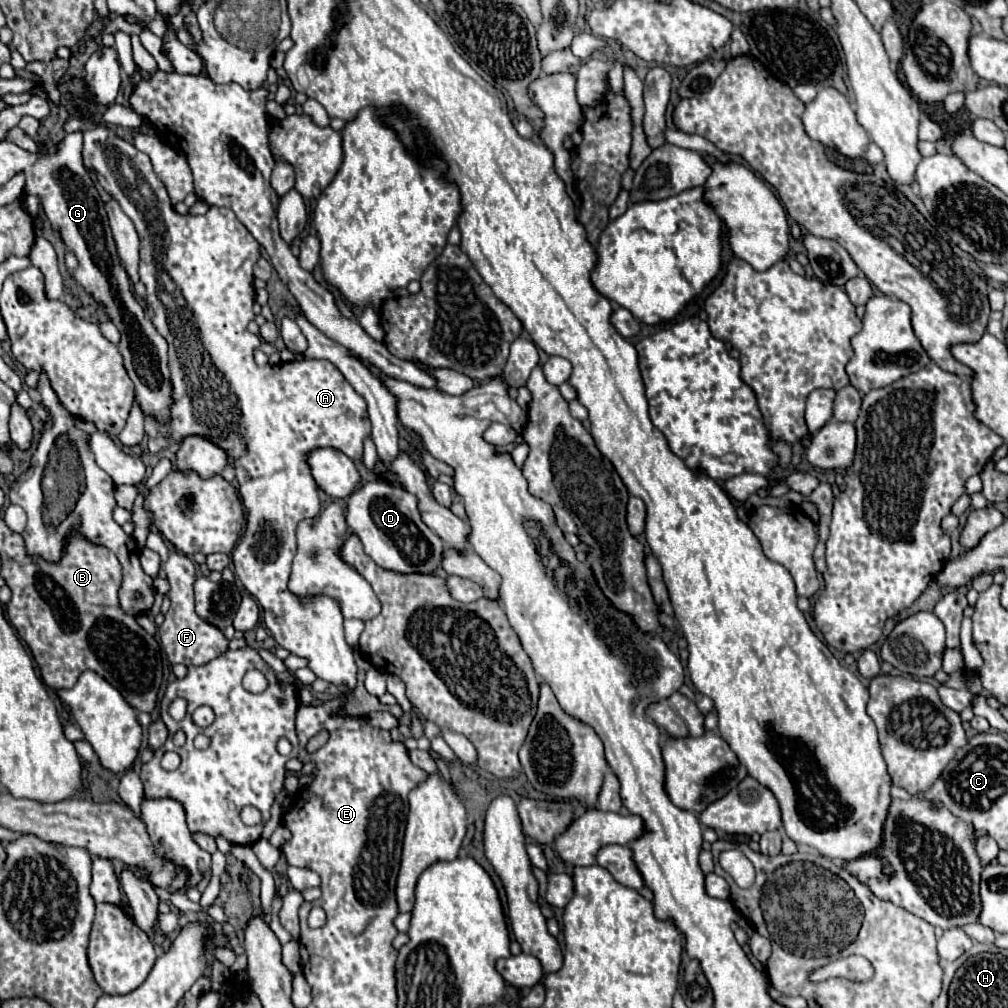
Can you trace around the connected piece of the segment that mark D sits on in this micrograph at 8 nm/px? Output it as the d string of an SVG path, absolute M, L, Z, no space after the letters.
M368 482L348 498L346 520L354 534L362 540L364 552L384 570L398 574L434 574L442 564L444 542L424 522L420 524L418 500L402 486L390 482Z

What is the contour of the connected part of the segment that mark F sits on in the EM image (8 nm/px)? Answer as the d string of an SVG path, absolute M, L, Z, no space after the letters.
M170 548L168 550L168 560L164 562L164 572L166 572L168 582L170 582L168 596L172 600L172 604L170 604L170 610L164 616L162 626L158 628L162 648L164 648L170 664L204 666L206 662L210 662L210 660L214 660L214 658L218 658L220 654L226 652L228 640L224 638L224 634L216 626L204 622L194 610L194 592L192 592L194 578L196 578L194 562L188 556Z

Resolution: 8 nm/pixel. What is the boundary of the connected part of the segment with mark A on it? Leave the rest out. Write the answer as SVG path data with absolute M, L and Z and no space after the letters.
M98 126L90 132L84 132L84 150L82 150L82 156L84 156L84 166L88 170L92 170L96 176L98 176L98 182L102 184L102 188L120 202L122 210L130 216L130 220L134 222L136 230L138 230L138 236L142 240L142 248L140 248L140 280L142 284L146 286L146 310L148 310L148 316L154 324L154 328L166 338L168 342L168 368L170 368L170 384L172 384L172 406L170 406L170 420L168 422L160 422L152 416L146 416L146 424L144 424L144 430L146 430L146 436L148 436L148 450L152 454L164 450L168 444L174 444L174 442L180 442L188 436L204 436L204 438L210 438L210 442L214 442L218 448L222 448L226 454L228 454L228 462L234 466L236 470L236 478L238 478L238 492L240 492L240 498L242 498L242 504L244 504L244 510L246 510L246 532L240 540L240 544L234 548L232 552L232 564L234 564L234 574L240 578L240 582L244 584L244 588L248 590L250 596L254 596L254 600L258 602L258 606L262 608L262 618L264 618L264 626L268 628L268 632L274 636L274 640L278 642L278 646L282 646L284 650L288 650L290 654L296 654L300 658L308 658L308 668L322 680L330 682L330 684L344 684L350 692L356 688L356 662L354 662L354 652L352 648L346 644L344 640L344 628L342 628L342 612L340 612L340 606L336 600L328 598L328 596L320 596L320 598L298 598L294 596L290 590L288 590L288 576L290 576L290 566L292 566L292 560L294 560L294 554L296 554L296 528L298 528L298 522L302 518L308 518L308 516L316 516L320 512L320 496L318 496L318 486L310 474L310 466L306 462L306 456L310 450L314 448L336 448L340 452L344 452L346 456L350 456L352 460L362 460L362 454L364 454L364 438L370 436L370 420L368 420L368 414L366 414L366 402L364 398L346 382L346 378L342 378L340 370L326 362L326 360L294 360L294 362L280 362L272 368L258 368L252 354L254 350L260 346L260 340L258 336L250 334L246 330L246 324L250 320L254 320L254 312L252 312L252 304L254 304L254 288L252 288L252 268L256 264L256 260L262 256L260 252L260 244L256 242L256 238L248 232L248 228L236 218L236 214L230 210L230 208L220 208L220 206L210 206L210 210L204 214L204 216L180 216L178 212L174 212L170 200L168 200L168 192L164 188L164 184L160 182L160 178L156 178L152 166L150 166L150 158L146 158L146 154L142 154L140 150L136 150L132 144L128 144L126 140L120 140L120 136L116 136L110 128L104 128L104 126Z

